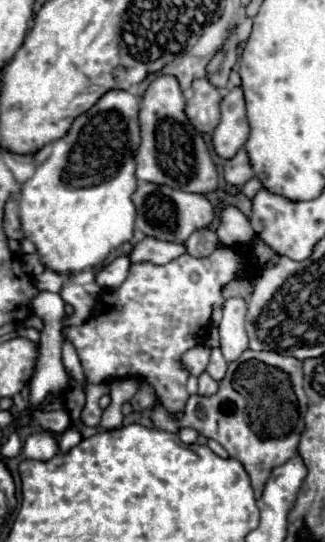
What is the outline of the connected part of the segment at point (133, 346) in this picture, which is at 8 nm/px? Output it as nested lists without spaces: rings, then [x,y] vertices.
[[[218,246],[206,258],[194,258],[190,254],[182,254],[180,258],[164,266],[156,266],[150,262],[132,264],[128,278],[120,288],[106,290],[100,294],[96,310],[86,324],[68,326],[62,330],[62,336],[70,340],[72,346],[76,348],[88,382],[104,384],[104,382],[112,382],[114,378],[138,376],[152,386],[156,400],[168,410],[168,414],[172,414],[174,418],[182,418],[186,400],[190,398],[190,394],[186,392],[186,380],[190,378],[190,372],[182,364],[182,354],[194,348],[206,336],[206,328],[212,322],[214,306],[220,308],[224,306],[222,288],[228,282],[250,274],[248,268],[252,268],[252,264],[248,254],[244,252],[246,252],[244,248]]]

